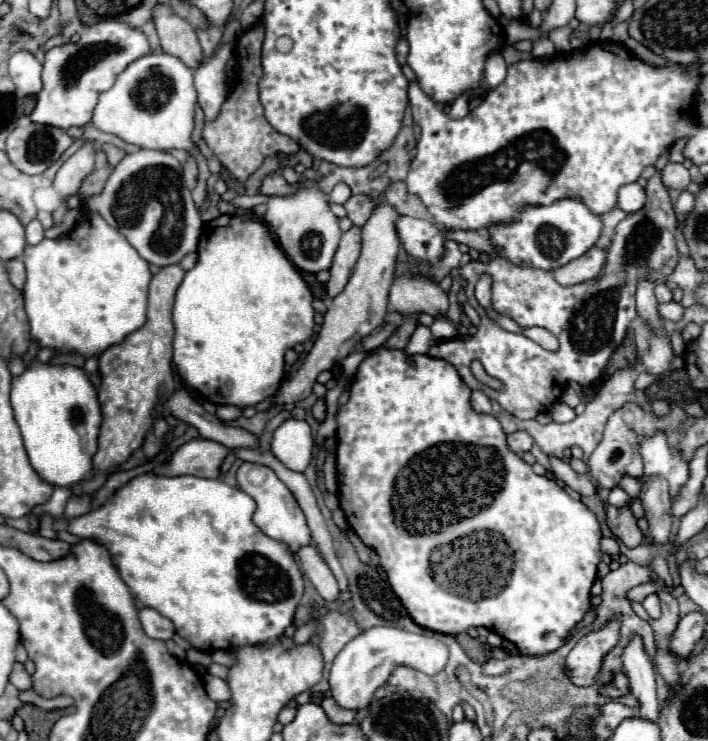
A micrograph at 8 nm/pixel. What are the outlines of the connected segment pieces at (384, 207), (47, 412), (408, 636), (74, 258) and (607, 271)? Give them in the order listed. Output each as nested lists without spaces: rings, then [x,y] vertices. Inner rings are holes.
[[[379,203],[375,213],[369,217],[369,221],[363,225],[363,251],[361,257],[353,269],[353,275],[345,289],[331,301],[327,313],[323,315],[321,331],[313,343],[313,349],[305,357],[301,369],[293,379],[283,381],[281,389],[277,391],[277,397],[273,403],[297,403],[311,395],[311,387],[321,371],[333,369],[341,359],[345,359],[351,351],[359,347],[359,343],[377,331],[383,325],[385,313],[387,313],[387,297],[389,287],[395,279],[395,261],[399,253],[397,243],[397,231],[393,231],[393,223],[397,221],[397,211],[389,207],[389,203]]]
[[[37,359],[29,361],[25,371],[13,377],[11,381],[11,407],[13,407],[15,421],[23,435],[23,445],[25,445],[29,463],[43,481],[55,487],[71,487],[87,479],[89,471],[93,469],[91,457],[97,451],[97,437],[99,437],[99,427],[101,427],[101,407],[99,407],[95,385],[91,383],[85,369],[73,367],[73,365],[41,363]]]
[[[371,627],[361,631],[335,657],[329,675],[333,699],[345,709],[363,709],[371,703],[373,693],[391,677],[395,667],[407,665],[427,675],[435,675],[447,665],[447,655],[447,647],[435,637],[417,635],[395,627]]]
[[[97,212],[90,213],[87,217],[81,219],[81,223],[67,235],[67,237],[59,237],[59,239],[43,239],[39,245],[27,245],[21,261],[25,263],[27,269],[27,281],[25,281],[25,289],[23,289],[23,297],[25,297],[25,311],[29,317],[29,325],[31,325],[31,337],[39,341],[41,347],[53,347],[59,353],[71,353],[77,351],[85,357],[91,357],[95,353],[103,353],[105,349],[109,349],[111,345],[121,343],[121,339],[125,339],[129,333],[141,329],[145,325],[145,311],[147,311],[147,287],[151,281],[151,271],[149,271],[149,263],[145,259],[141,259],[141,255],[129,245],[129,241],[115,229],[109,227],[109,223]]]
[[[661,171],[653,173],[653,177],[647,181],[645,191],[645,207],[633,215],[627,215],[627,219],[619,223],[607,263],[601,275],[593,281],[589,279],[577,285],[559,285],[551,271],[513,265],[501,257],[495,257],[489,263],[471,261],[461,267],[463,279],[467,279],[465,293],[469,305],[475,307],[481,323],[473,337],[467,337],[465,341],[439,341],[429,349],[427,355],[451,363],[473,391],[483,391],[487,397],[495,399],[505,411],[517,415],[519,419],[535,419],[537,413],[549,411],[565,391],[569,379],[577,381],[583,387],[597,381],[611,353],[623,341],[631,321],[637,315],[635,289],[639,279],[649,273],[653,281],[659,281],[661,277],[669,275],[673,265],[677,263],[677,245],[673,233],[677,227],[677,217],[669,201],[667,187],[661,181]],[[481,275],[489,275],[493,279],[491,301],[499,313],[509,315],[523,329],[545,327],[559,339],[559,351],[545,351],[523,333],[509,333],[497,327],[475,299],[475,283]],[[473,359],[481,361],[485,371],[501,381],[503,387],[499,391],[479,383],[473,377]]]

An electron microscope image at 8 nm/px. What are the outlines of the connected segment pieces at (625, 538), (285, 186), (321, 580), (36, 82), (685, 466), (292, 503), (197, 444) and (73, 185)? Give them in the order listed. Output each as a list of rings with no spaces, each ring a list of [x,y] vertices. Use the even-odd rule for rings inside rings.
[[[607,505],[607,525],[611,527],[613,535],[621,539],[627,547],[637,547],[643,543],[643,533],[637,527],[637,519],[633,517],[631,505],[621,509]]]
[[[271,173],[261,183],[263,195],[289,195],[289,191],[293,191],[293,185],[289,185],[281,173]]]
[[[301,549],[297,553],[299,563],[303,573],[307,575],[307,579],[313,583],[313,587],[317,589],[317,593],[327,601],[327,603],[339,603],[339,587],[337,581],[329,569],[329,565],[325,563],[325,559],[321,557],[321,553],[317,549]]]
[[[19,51],[9,61],[9,75],[17,87],[17,95],[37,95],[43,87],[41,83],[43,65],[29,51]]]
[[[657,431],[651,437],[639,437],[639,453],[643,457],[643,479],[667,479],[671,499],[675,499],[689,479],[689,463],[679,449],[669,447],[667,433]]]
[[[243,463],[237,469],[237,485],[241,491],[251,495],[257,503],[257,509],[253,513],[253,523],[271,539],[281,541],[287,545],[289,553],[297,553],[297,549],[311,545],[311,531],[307,527],[305,515],[301,507],[297,507],[297,501],[293,499],[293,493],[287,489],[287,485],[265,465],[259,463]]]
[[[191,439],[183,443],[177,453],[173,453],[169,465],[157,467],[155,473],[163,475],[195,475],[195,477],[219,477],[223,459],[229,455],[229,449],[211,439]]]
[[[85,143],[75,155],[71,155],[61,169],[55,175],[53,181],[53,189],[59,193],[59,197],[65,201],[71,195],[77,195],[81,181],[85,179],[85,175],[89,175],[93,171],[95,165],[95,145],[93,143]]]

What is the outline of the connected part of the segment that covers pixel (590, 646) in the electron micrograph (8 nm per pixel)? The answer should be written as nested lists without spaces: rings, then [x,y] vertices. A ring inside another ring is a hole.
[[[611,621],[603,629],[585,635],[569,653],[565,671],[571,675],[571,681],[579,687],[593,683],[601,667],[603,655],[613,649],[619,639],[619,623]]]

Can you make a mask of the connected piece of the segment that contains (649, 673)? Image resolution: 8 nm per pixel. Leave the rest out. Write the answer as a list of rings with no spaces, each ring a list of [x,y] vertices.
[[[633,635],[629,645],[625,647],[623,655],[623,669],[629,679],[629,691],[639,699],[639,715],[645,715],[645,719],[659,719],[657,709],[657,695],[655,695],[655,669],[651,663],[651,657],[645,651],[643,639],[639,635]]]

